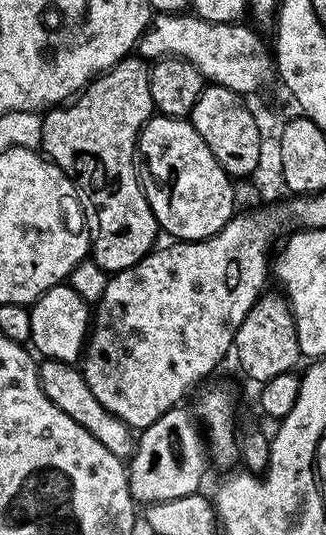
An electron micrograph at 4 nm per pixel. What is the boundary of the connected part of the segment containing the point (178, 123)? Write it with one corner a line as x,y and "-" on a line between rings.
151,117
141,136
138,138
138,154
140,155
140,181
142,191
146,193
148,204
156,216
159,227
166,230
174,240
195,242
204,240
224,228
228,220
234,217
235,183
224,168
217,162
216,156
208,148
208,144
200,136
192,122
184,118

